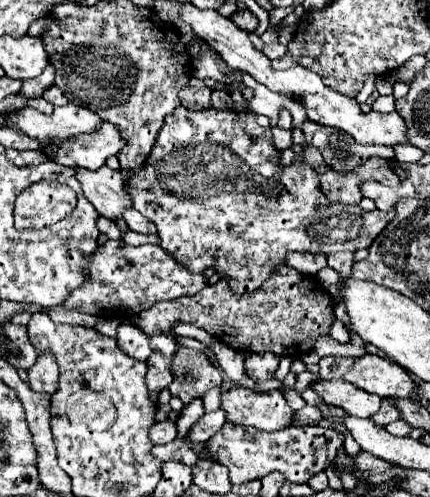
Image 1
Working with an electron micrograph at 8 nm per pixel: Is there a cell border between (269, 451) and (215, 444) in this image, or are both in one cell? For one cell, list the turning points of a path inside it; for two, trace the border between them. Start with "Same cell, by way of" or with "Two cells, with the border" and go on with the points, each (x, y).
Same cell, by way of (264, 448), (230, 444)

